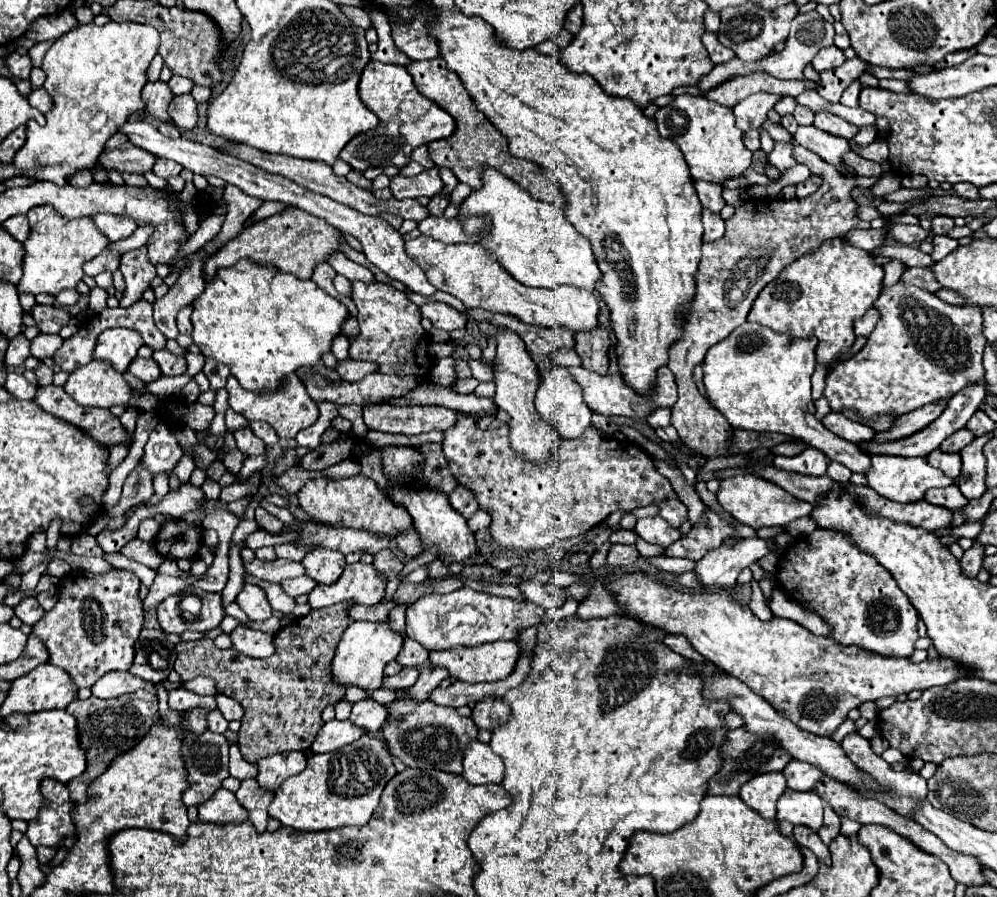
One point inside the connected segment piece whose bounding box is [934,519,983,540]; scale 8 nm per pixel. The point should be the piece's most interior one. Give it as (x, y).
(970, 529)

